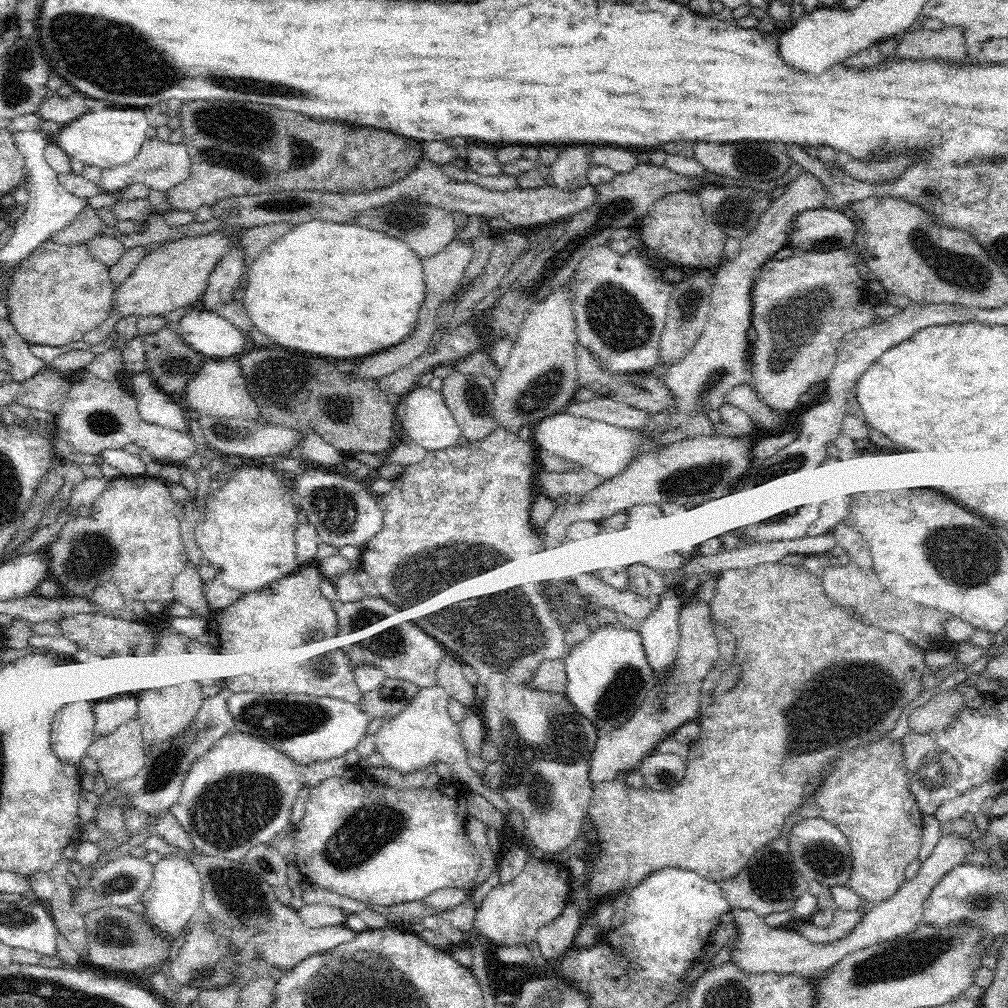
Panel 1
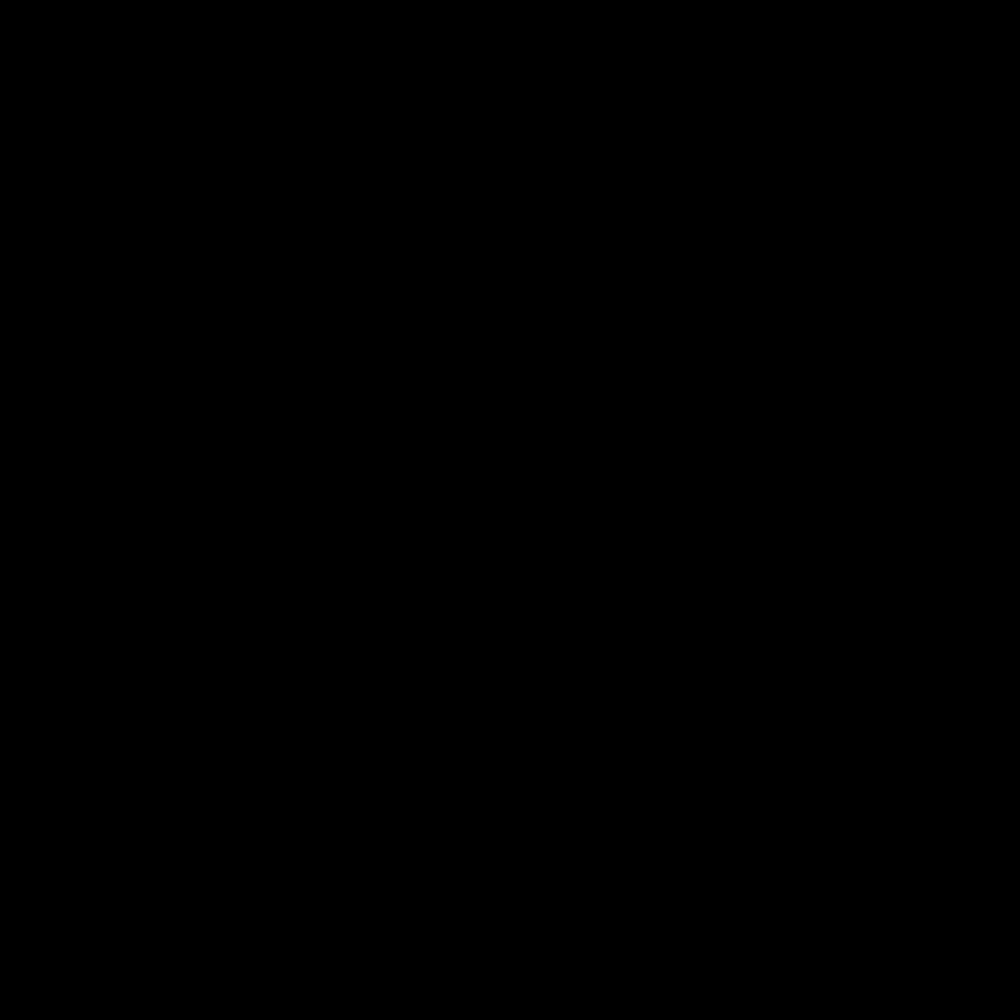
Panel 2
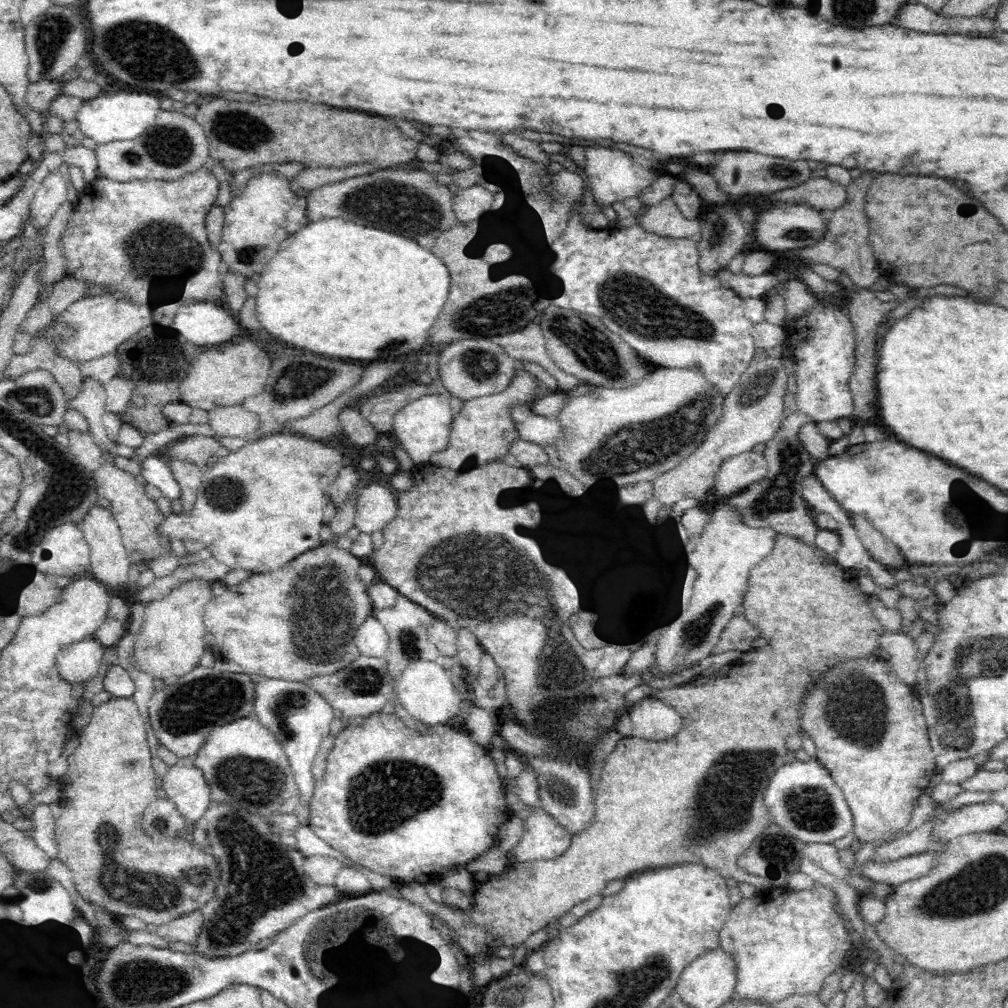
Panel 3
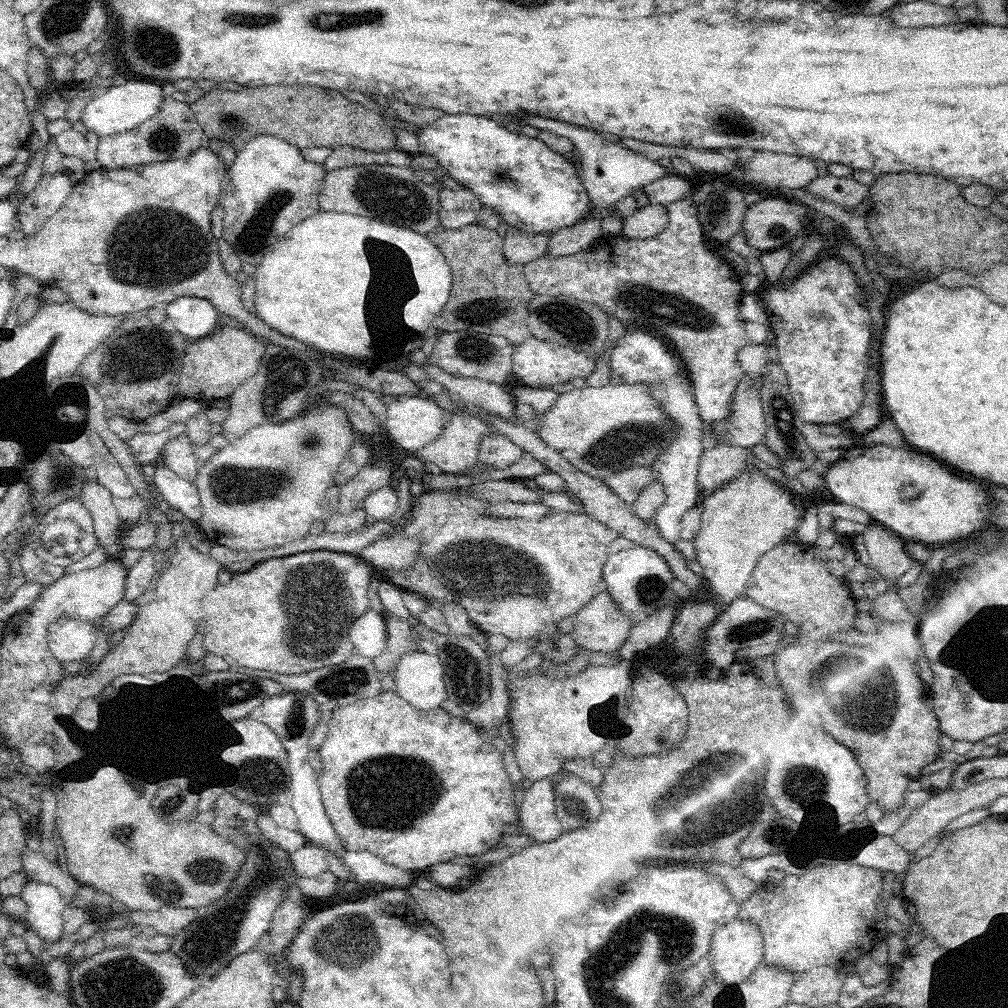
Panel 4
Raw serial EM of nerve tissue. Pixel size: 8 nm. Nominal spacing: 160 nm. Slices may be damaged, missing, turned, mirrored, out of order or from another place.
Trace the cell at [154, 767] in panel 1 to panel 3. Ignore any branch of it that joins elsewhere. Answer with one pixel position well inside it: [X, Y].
[182, 716]

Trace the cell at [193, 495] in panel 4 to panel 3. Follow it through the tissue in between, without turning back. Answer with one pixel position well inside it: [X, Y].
[156, 471]

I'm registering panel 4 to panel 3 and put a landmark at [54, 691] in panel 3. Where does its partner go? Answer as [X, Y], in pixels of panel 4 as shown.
[49, 695]

